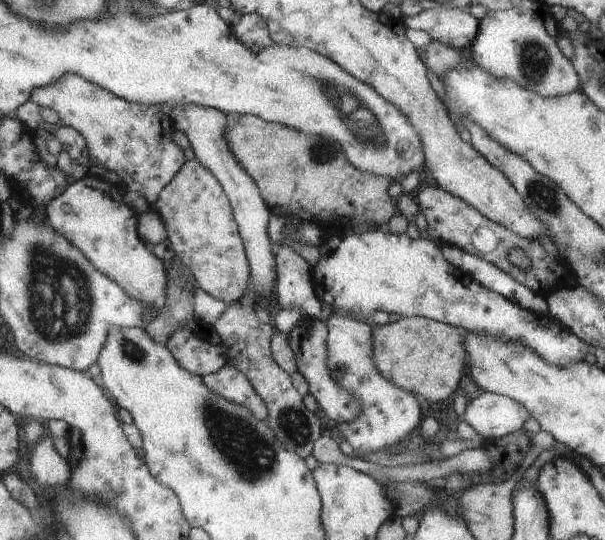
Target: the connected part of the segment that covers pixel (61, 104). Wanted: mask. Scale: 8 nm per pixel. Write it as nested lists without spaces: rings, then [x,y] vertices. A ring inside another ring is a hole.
[[[63,74],[53,85],[32,89],[30,101],[40,108],[55,110],[65,126],[72,127],[85,138],[91,157],[105,169],[115,171],[129,191],[143,196],[151,205],[155,205],[161,191],[186,161],[183,150],[172,140],[176,131],[174,121],[163,113],[160,106],[131,103],[97,84],[85,81],[80,75]],[[132,138],[142,139],[149,146],[147,162],[131,165],[127,155]]]

